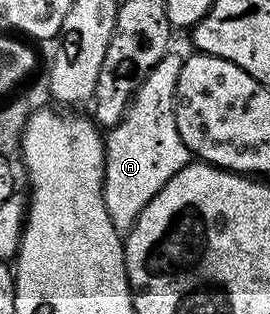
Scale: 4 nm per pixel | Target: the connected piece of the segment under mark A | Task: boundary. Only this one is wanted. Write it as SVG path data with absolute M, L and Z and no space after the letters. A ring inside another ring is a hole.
M168 53L150 70L139 83L121 121L104 135L106 167L102 171L102 196L108 217L119 233L130 230L144 205L192 159L176 129L174 98L183 56L174 54Z

